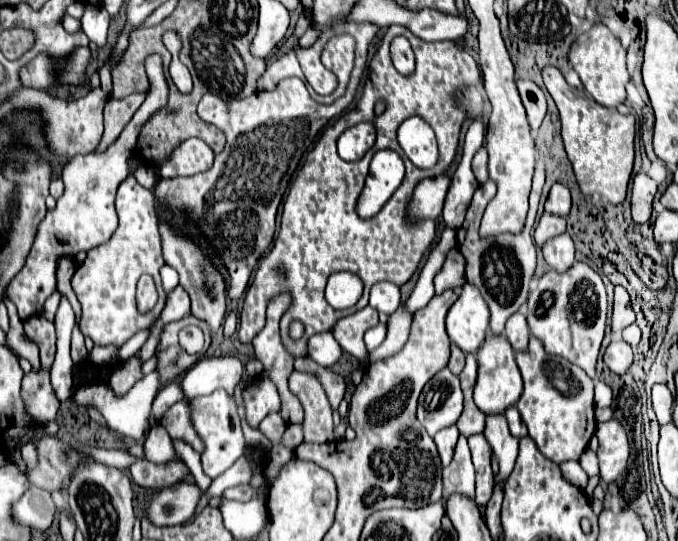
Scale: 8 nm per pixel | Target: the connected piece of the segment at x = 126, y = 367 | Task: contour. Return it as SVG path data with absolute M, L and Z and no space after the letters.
M133 355L131 359L127 359L125 363L121 363L113 371L113 391L115 391L117 397L125 395L131 389L131 385L135 385L137 381L143 379L141 365L143 365L143 361L139 359L139 355Z

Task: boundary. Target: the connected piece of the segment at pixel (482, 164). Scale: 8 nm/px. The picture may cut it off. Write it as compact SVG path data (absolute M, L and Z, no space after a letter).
M481 147L473 157L473 175L477 177L479 185L483 185L489 179L489 175L487 175L487 149L485 147Z

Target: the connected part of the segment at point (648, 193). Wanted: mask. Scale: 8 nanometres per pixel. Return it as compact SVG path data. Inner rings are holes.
M637 173L633 177L633 187L631 187L631 211L633 211L633 221L635 223L645 223L651 217L651 201L657 193L657 183L645 175Z

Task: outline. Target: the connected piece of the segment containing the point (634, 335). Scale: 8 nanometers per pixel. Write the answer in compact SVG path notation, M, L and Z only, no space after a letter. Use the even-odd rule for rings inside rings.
M633 323L633 325L629 325L625 331L623 331L623 339L625 341L629 341L629 345L631 347L637 347L639 345L639 341L641 341L641 331L639 331L639 327Z

